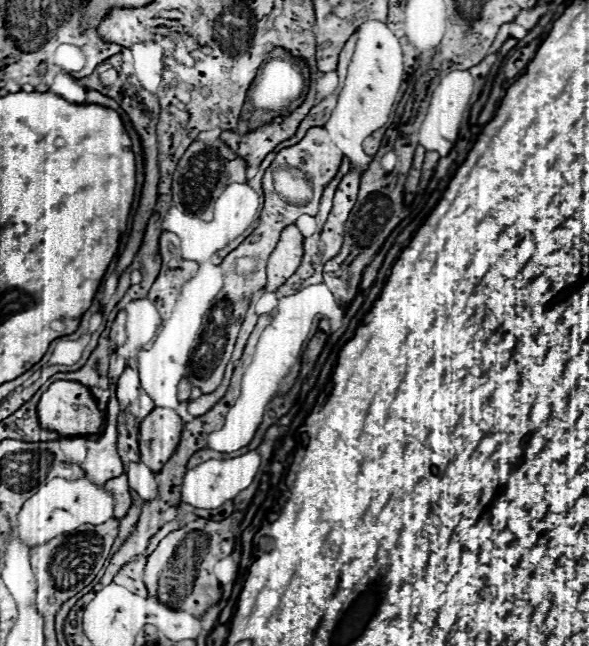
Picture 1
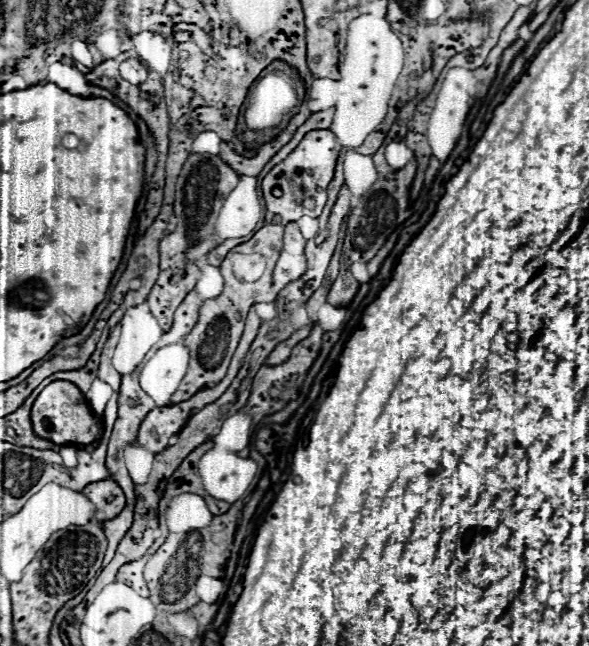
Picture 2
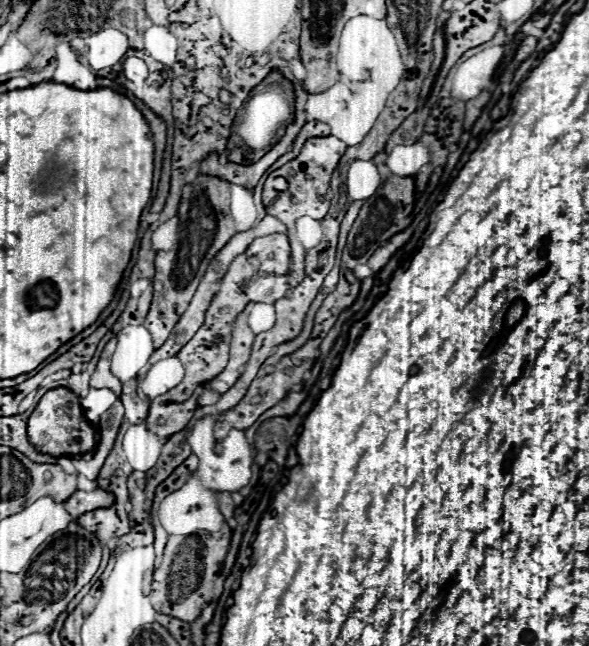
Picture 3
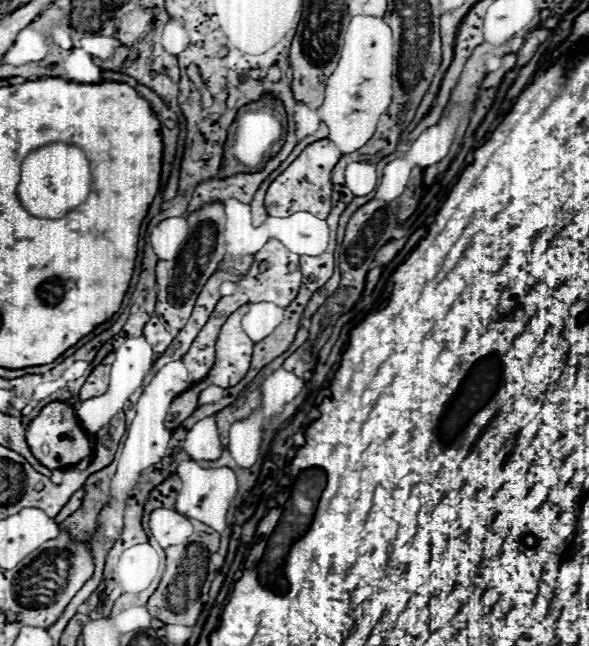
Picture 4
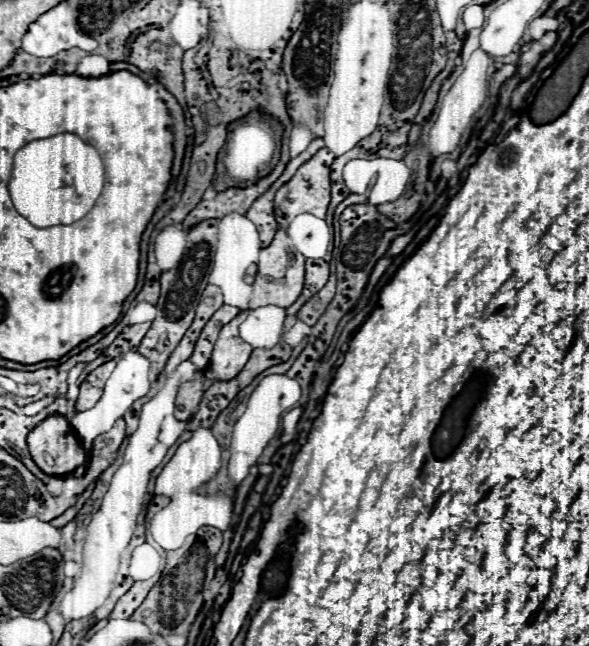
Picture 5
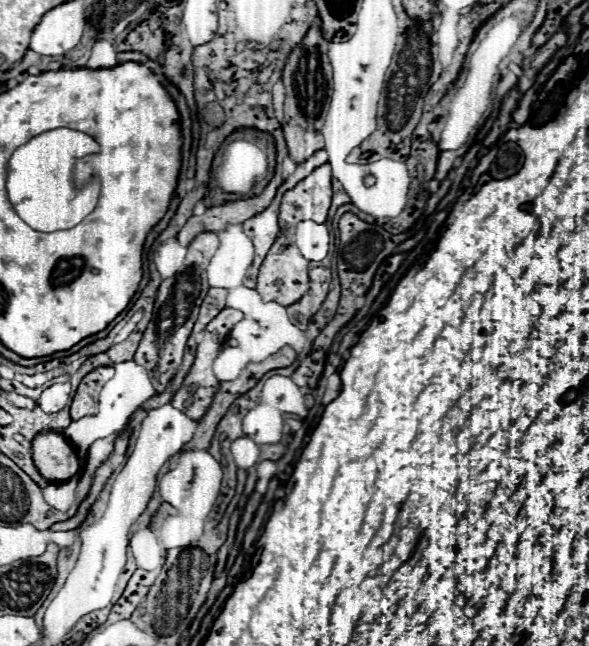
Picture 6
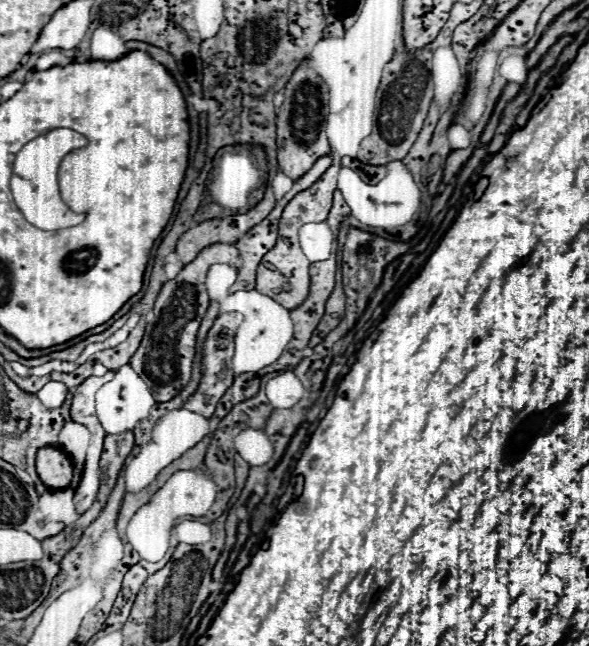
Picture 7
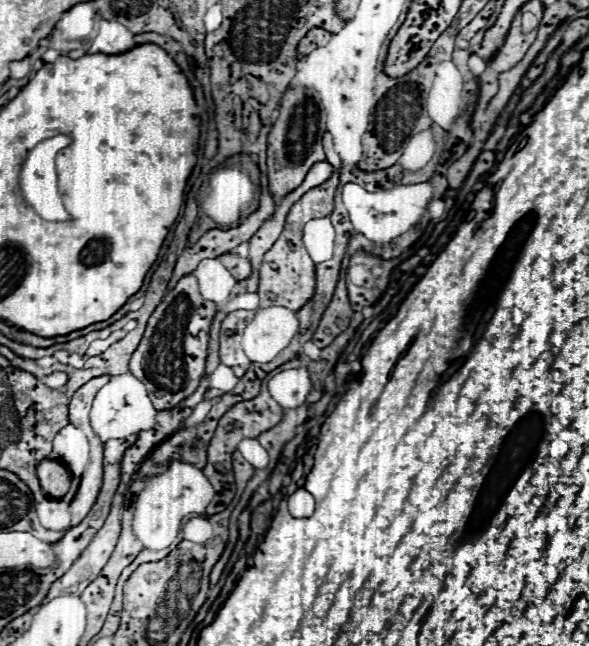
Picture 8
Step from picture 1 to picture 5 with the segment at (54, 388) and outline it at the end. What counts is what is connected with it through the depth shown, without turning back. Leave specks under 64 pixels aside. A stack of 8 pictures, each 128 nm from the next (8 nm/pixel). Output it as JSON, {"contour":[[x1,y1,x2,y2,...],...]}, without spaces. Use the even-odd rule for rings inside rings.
{"contour":[[60,414,48,416,30,430,28,448,32,460,50,476,74,472,86,462,84,446,70,422]]}

